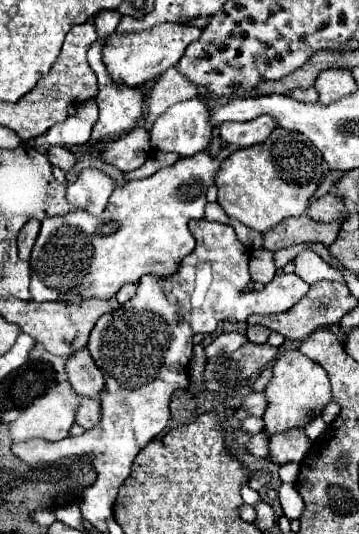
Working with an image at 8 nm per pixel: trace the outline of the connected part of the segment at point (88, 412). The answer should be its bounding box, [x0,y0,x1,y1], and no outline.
[76,395,100,429]

